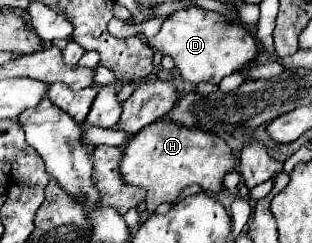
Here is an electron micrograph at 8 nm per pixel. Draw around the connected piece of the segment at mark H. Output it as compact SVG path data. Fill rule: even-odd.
M154 122L142 128L128 142L120 174L128 184L146 188L146 211L154 214L158 204L174 202L180 192L192 184L200 186L204 192L222 192L224 176L236 170L236 164L236 154L220 136L202 130L188 130L184 126L176 126L174 122Z

